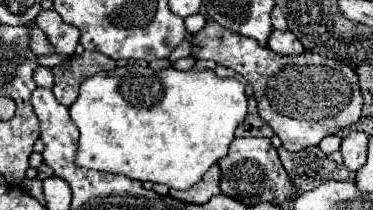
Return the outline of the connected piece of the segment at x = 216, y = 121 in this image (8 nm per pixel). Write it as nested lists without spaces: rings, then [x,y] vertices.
[[[126,66],[98,72],[80,84],[70,116],[80,130],[76,164],[186,190],[228,154],[234,130],[246,116],[244,84],[218,78],[214,70],[152,70]]]

